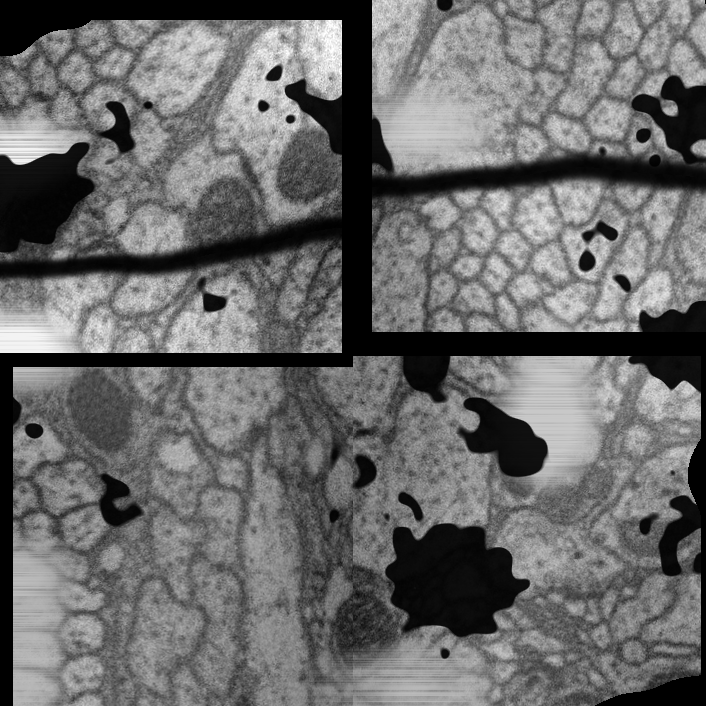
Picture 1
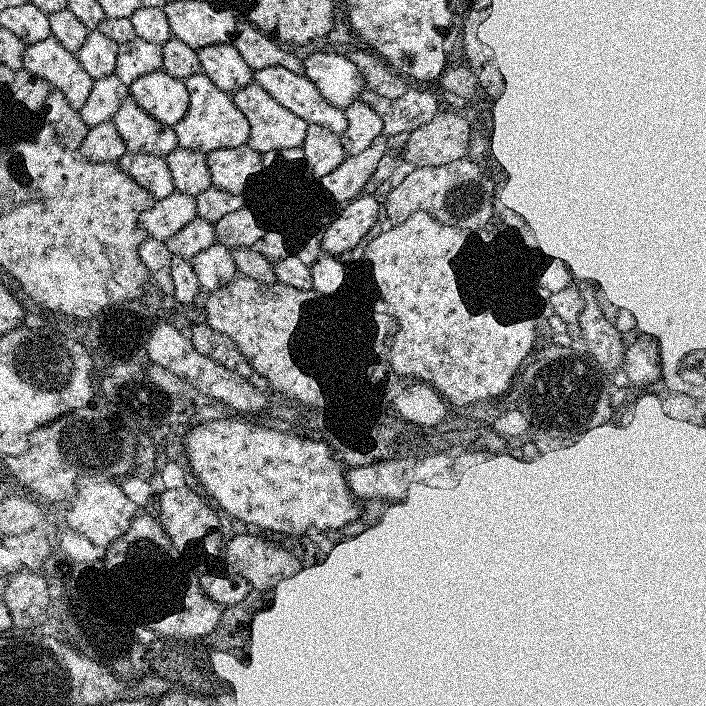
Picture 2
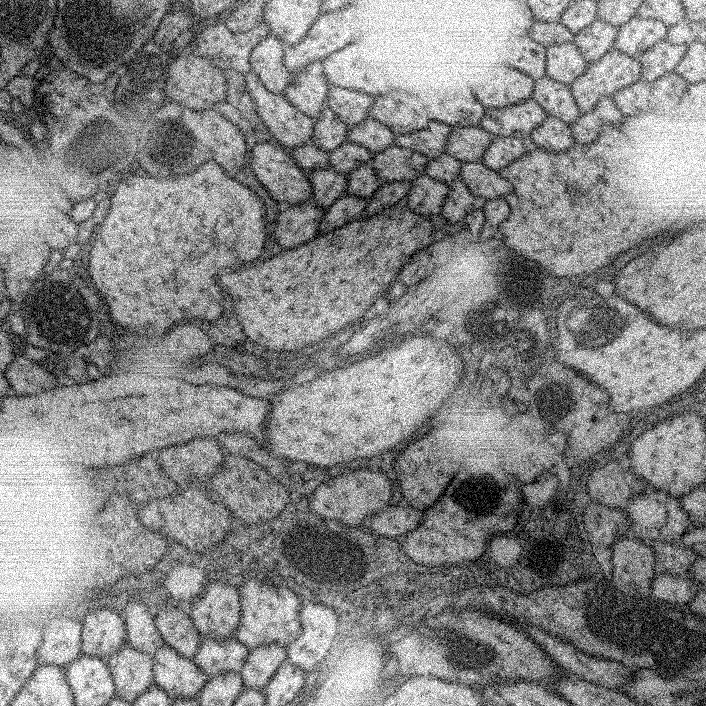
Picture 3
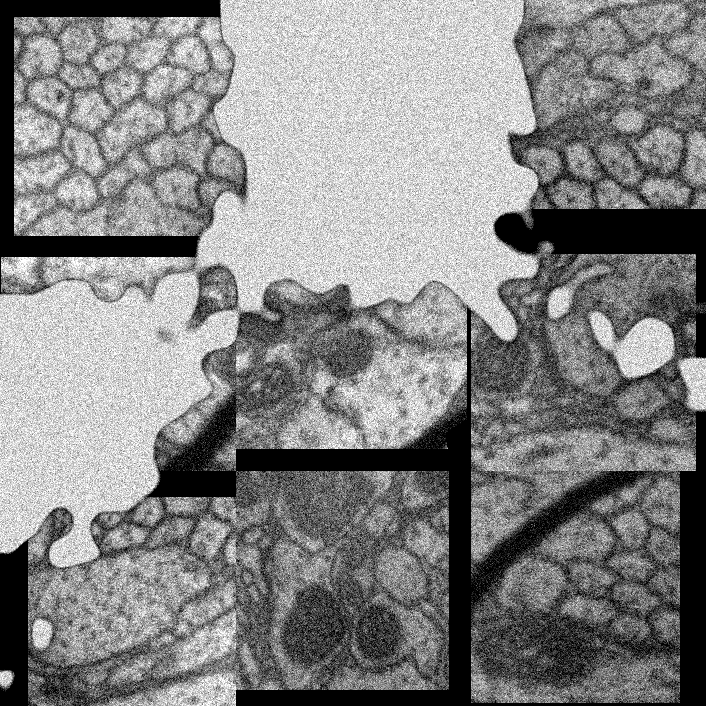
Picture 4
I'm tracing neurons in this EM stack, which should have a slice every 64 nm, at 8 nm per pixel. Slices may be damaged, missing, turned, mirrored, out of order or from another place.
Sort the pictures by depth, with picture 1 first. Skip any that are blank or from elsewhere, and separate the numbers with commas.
1, 2, 3, 4

